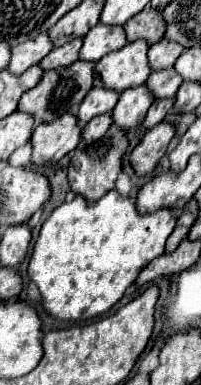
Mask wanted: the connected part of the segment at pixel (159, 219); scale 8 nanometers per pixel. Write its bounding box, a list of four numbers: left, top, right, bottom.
[27,191,175,321]

